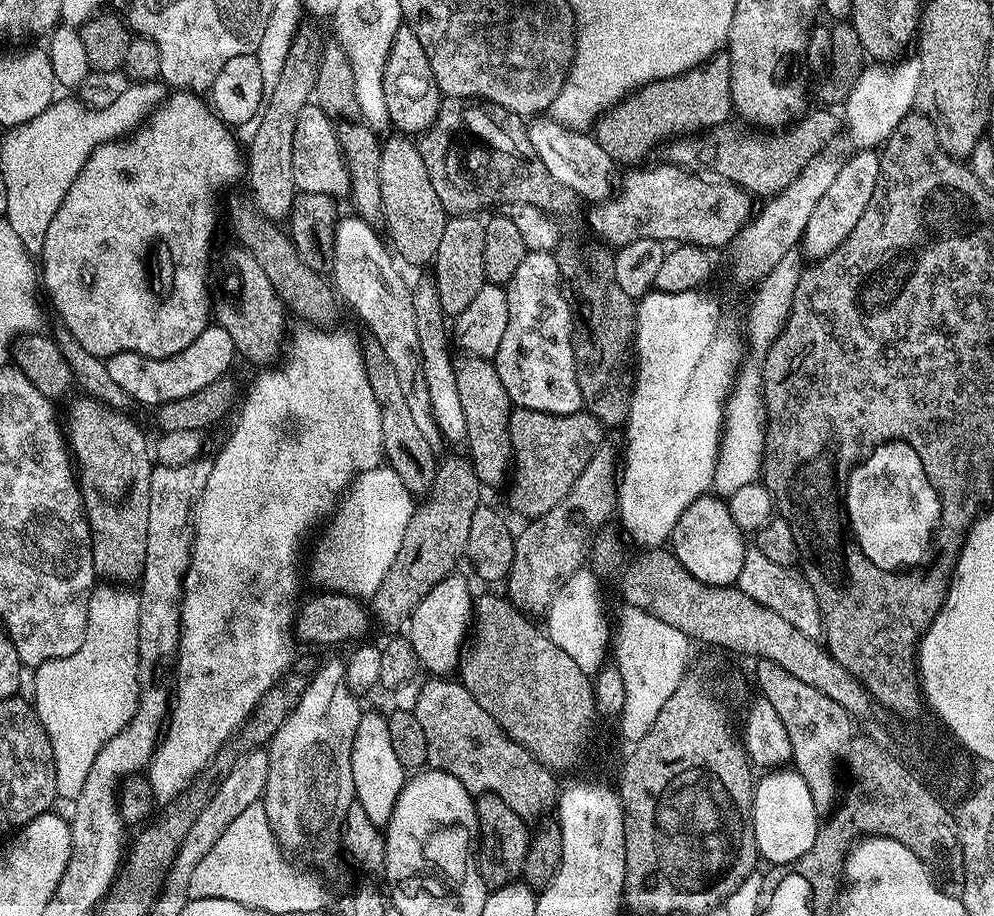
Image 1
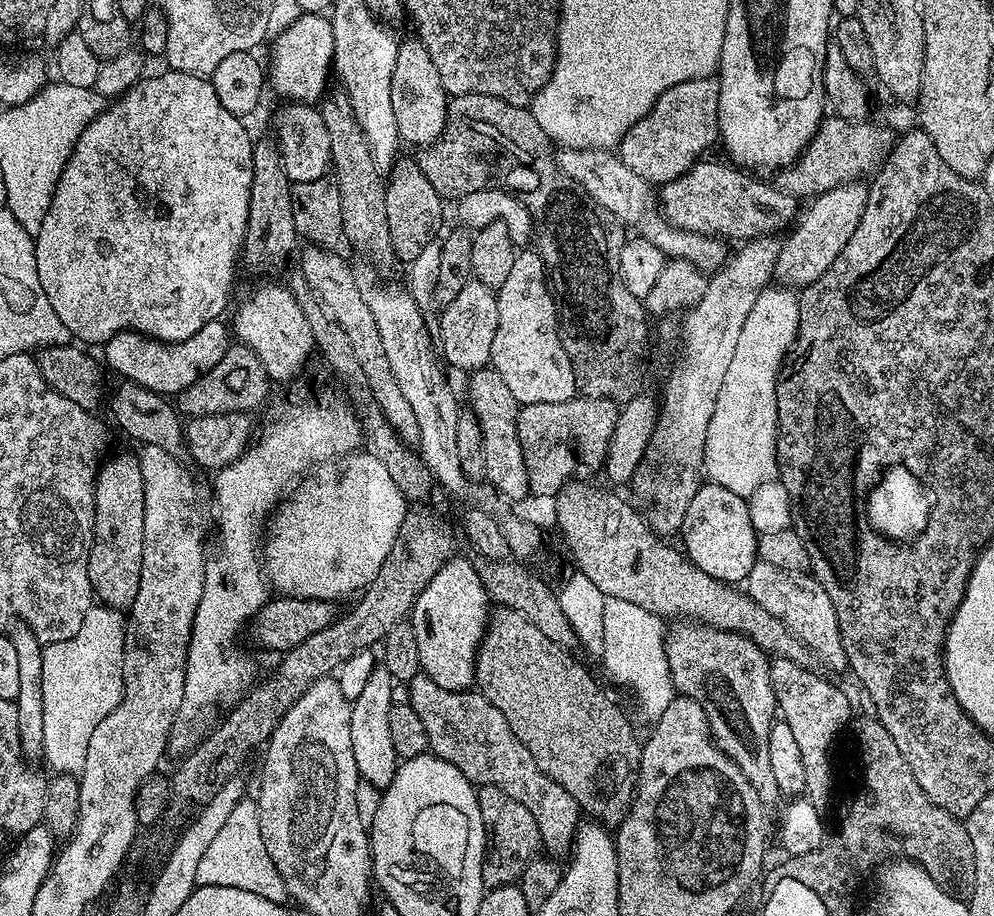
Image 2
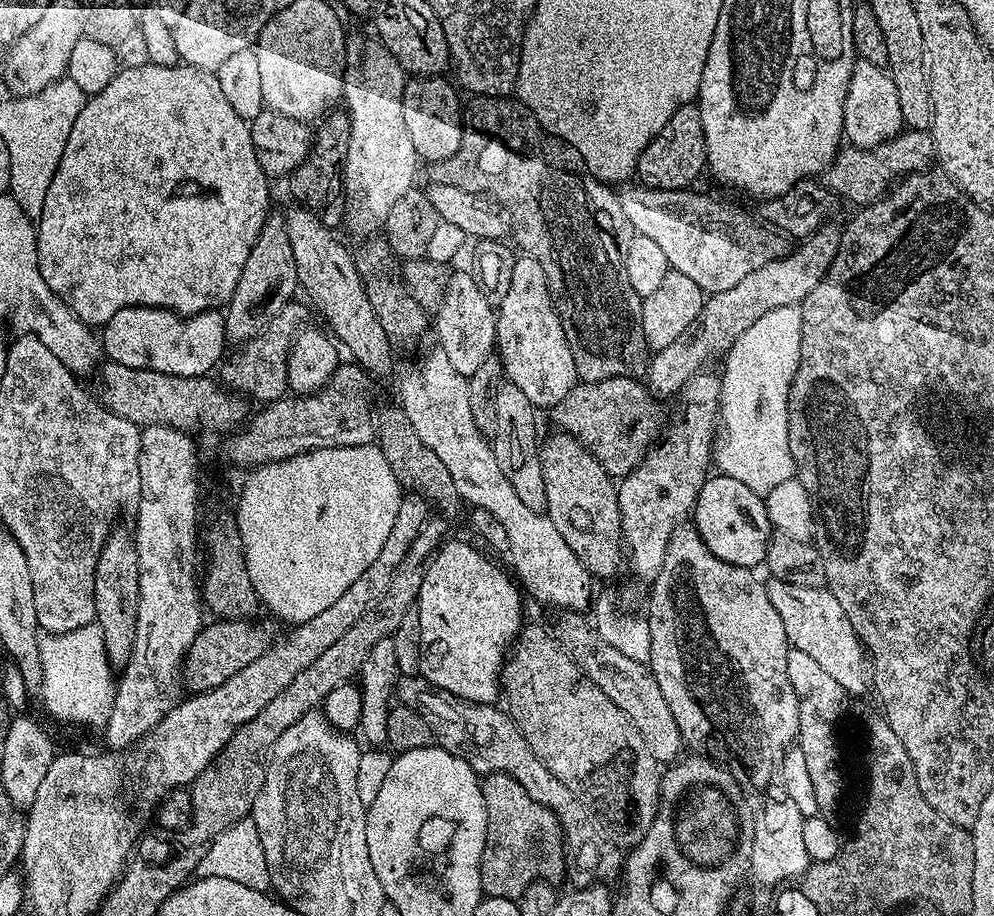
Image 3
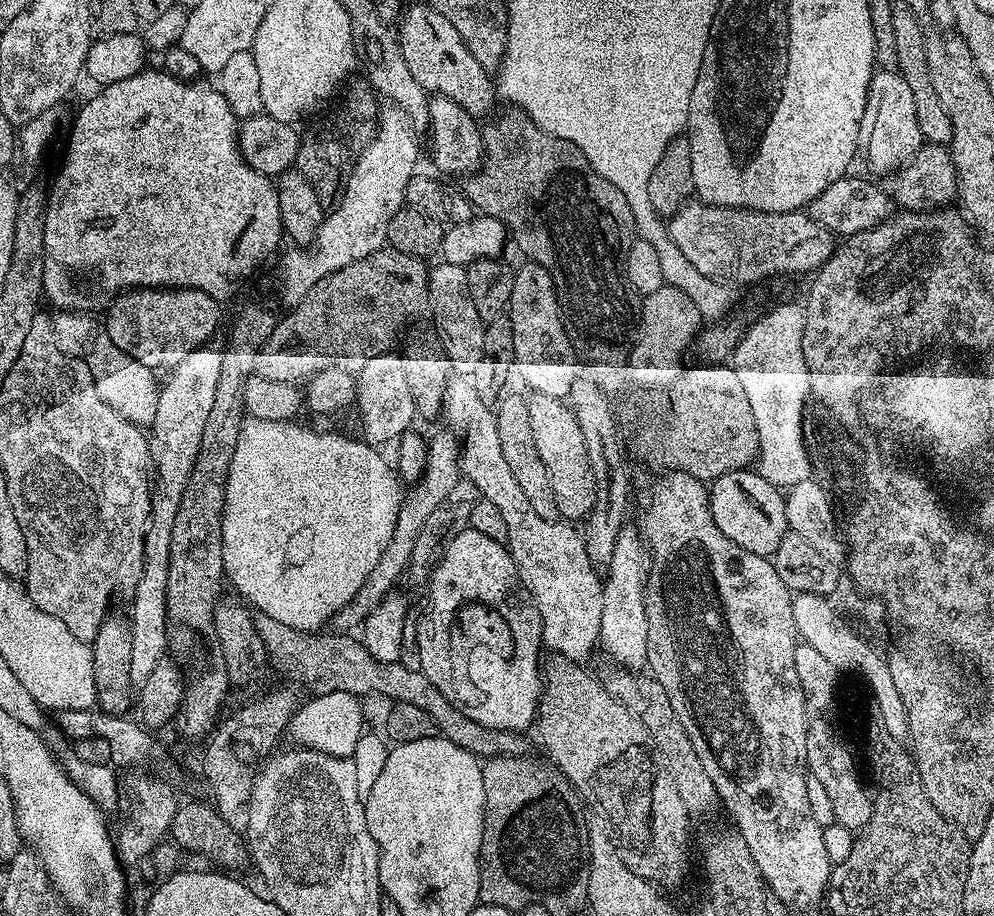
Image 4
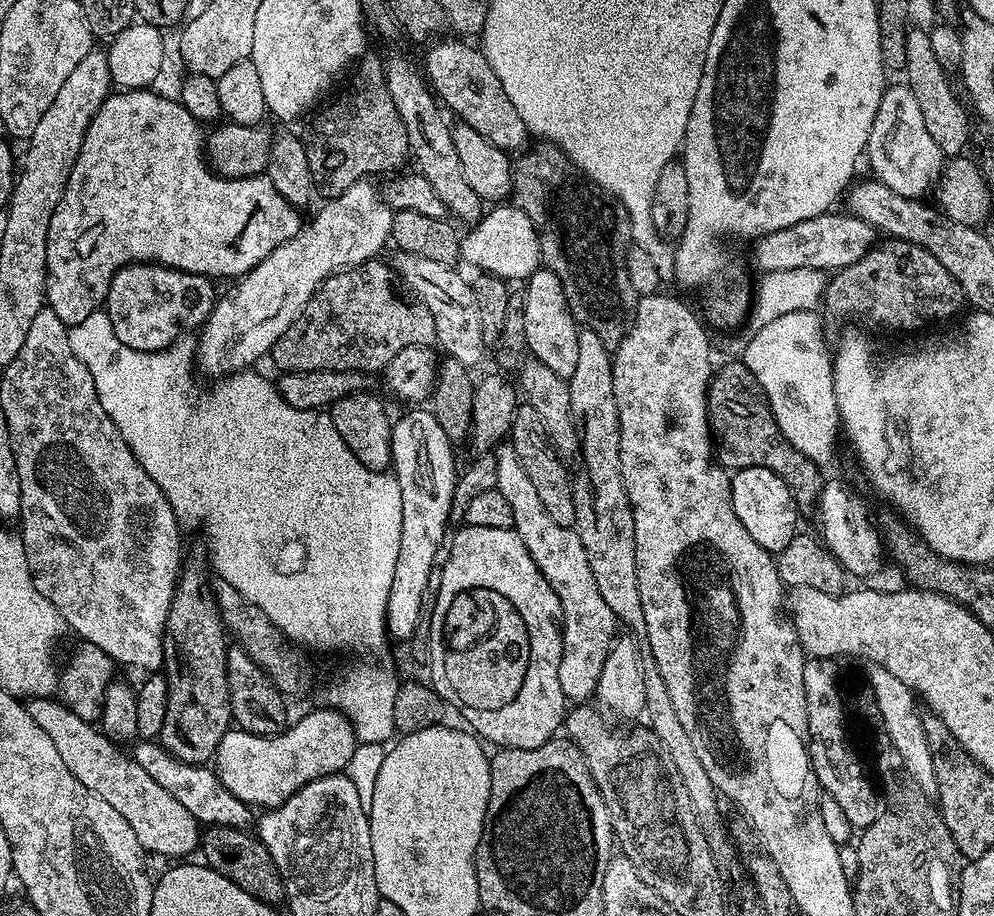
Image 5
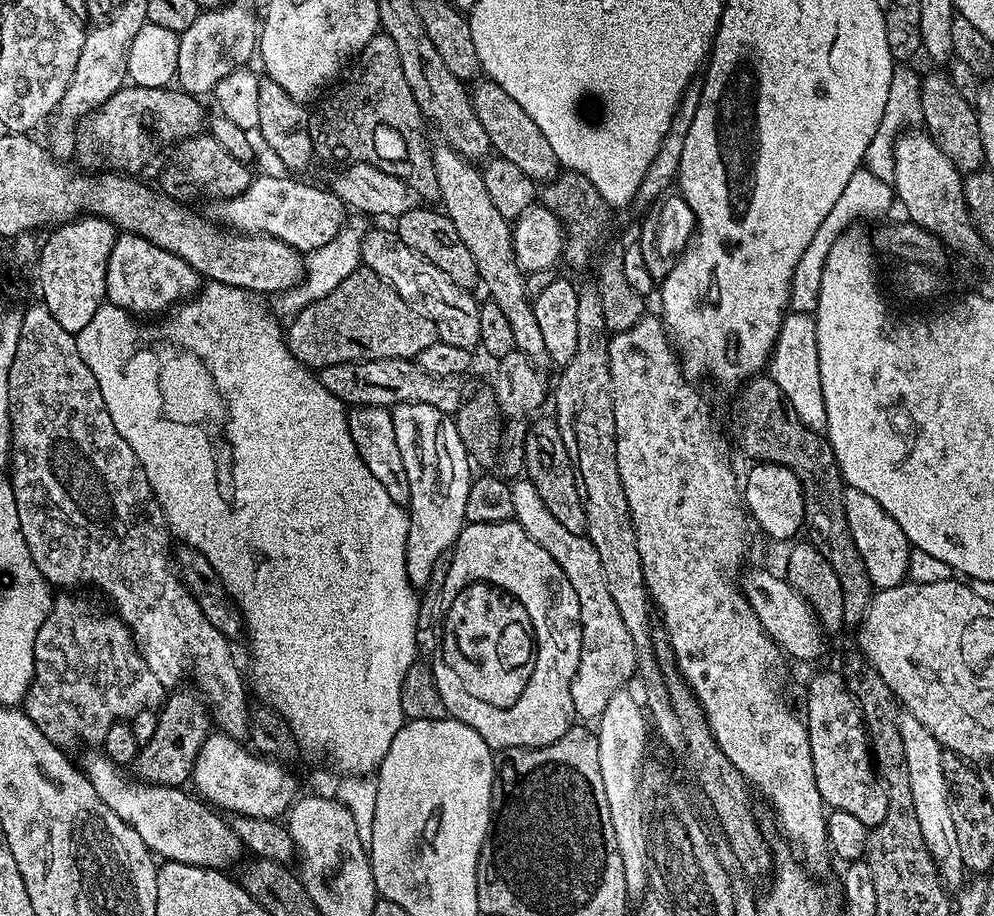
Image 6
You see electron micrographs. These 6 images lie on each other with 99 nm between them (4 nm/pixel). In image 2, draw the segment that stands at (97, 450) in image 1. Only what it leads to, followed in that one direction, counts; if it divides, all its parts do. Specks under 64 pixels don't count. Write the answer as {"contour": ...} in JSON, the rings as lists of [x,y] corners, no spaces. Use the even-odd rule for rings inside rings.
{"contour":[[[120,452],[112,461],[96,473],[96,493],[94,494],[94,534],[92,549],[88,555],[90,586],[95,599],[103,607],[117,610],[131,609],[134,598],[138,598],[138,582],[142,582],[142,538],[144,537],[144,487],[142,486],[142,466],[139,455]]]}

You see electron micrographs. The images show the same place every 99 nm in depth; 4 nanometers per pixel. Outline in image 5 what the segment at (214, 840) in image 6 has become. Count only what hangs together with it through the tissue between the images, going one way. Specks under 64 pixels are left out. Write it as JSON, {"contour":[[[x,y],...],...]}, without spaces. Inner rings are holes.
{"contour":[[[38,696],[29,699],[26,707],[30,718],[34,718],[34,722],[46,730],[50,742],[54,742],[54,750],[58,750],[62,762],[66,762],[66,770],[70,770],[86,790],[98,794],[102,802],[110,802],[110,806],[130,822],[130,830],[134,830],[134,838],[138,838],[145,853],[188,858],[192,851],[201,847],[200,821],[174,798],[174,794],[162,790],[162,786],[158,786],[158,782],[154,782],[154,778],[150,778],[123,747],[106,739],[95,723],[78,718],[74,710],[56,698]]]}

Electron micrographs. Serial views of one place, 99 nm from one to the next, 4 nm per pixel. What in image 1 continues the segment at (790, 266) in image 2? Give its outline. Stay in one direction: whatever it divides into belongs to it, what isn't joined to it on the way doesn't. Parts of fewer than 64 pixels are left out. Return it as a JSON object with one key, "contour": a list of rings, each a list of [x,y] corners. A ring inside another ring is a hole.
{"contour":[[[856,150],[853,156],[843,161],[835,181],[831,183],[830,190],[822,195],[810,220],[806,224],[803,235],[803,245],[812,258],[819,258],[838,250],[846,238],[850,238],[850,230],[858,226],[858,218],[866,214],[866,206],[874,198],[874,186],[878,186],[880,173],[880,152],[876,150]]]}

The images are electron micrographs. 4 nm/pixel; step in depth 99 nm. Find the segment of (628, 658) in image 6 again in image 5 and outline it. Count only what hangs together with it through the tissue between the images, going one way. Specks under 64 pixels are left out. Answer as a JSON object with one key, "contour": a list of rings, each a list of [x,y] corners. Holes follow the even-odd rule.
{"contour":[[[510,442],[501,443],[494,455],[495,488],[500,491],[502,498],[506,498],[506,502],[510,502],[510,510],[514,510],[516,533],[522,538],[526,550],[532,552],[534,562],[560,599],[564,645],[562,662],[558,666],[558,682],[562,682],[562,694],[565,701],[576,706],[583,705],[595,697],[598,678],[602,678],[602,666],[606,666],[606,658],[618,636],[617,618],[602,599],[598,582],[594,582],[581,533],[566,526],[558,526],[558,522],[554,522],[550,514],[546,514],[546,506],[542,506],[536,489],[530,483],[526,470],[522,470],[522,462],[518,462],[518,454]]]}

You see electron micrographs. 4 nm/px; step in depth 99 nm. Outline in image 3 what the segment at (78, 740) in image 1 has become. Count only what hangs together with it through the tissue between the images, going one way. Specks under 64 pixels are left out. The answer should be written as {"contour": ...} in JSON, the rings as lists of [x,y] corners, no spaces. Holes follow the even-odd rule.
{"contour":[[[93,622],[73,632],[45,635],[40,641],[40,661],[42,686],[39,695],[44,696],[44,704],[54,719],[65,720],[68,724],[107,721],[116,697],[117,681],[114,669],[108,663],[99,624]]]}

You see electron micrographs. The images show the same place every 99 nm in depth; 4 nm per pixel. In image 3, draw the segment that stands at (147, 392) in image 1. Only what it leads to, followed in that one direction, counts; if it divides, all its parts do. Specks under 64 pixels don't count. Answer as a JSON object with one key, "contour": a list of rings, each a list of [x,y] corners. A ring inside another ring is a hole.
{"contour":[[[135,304],[118,310],[114,318],[102,325],[102,352],[111,363],[182,378],[209,375],[225,359],[224,347],[224,318],[216,310],[200,312],[196,316],[180,316],[168,308]]]}

